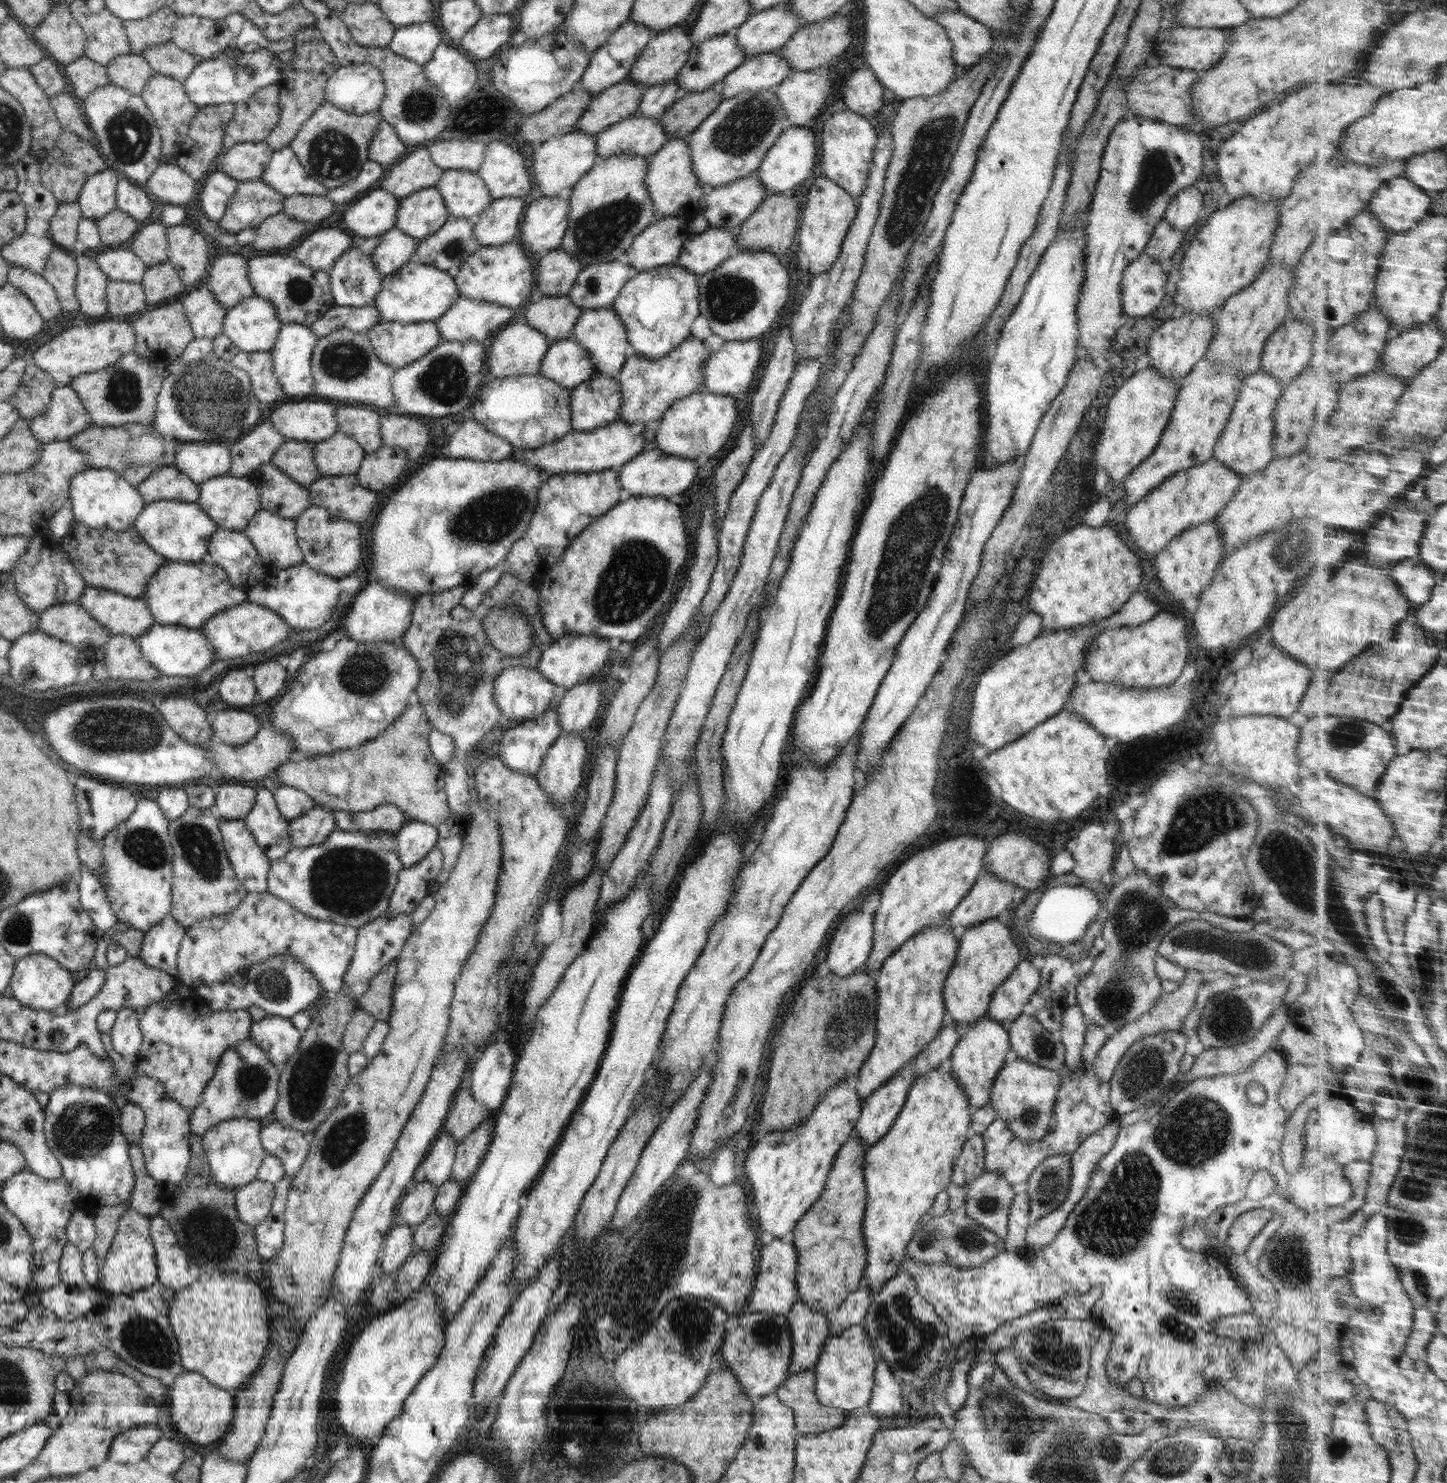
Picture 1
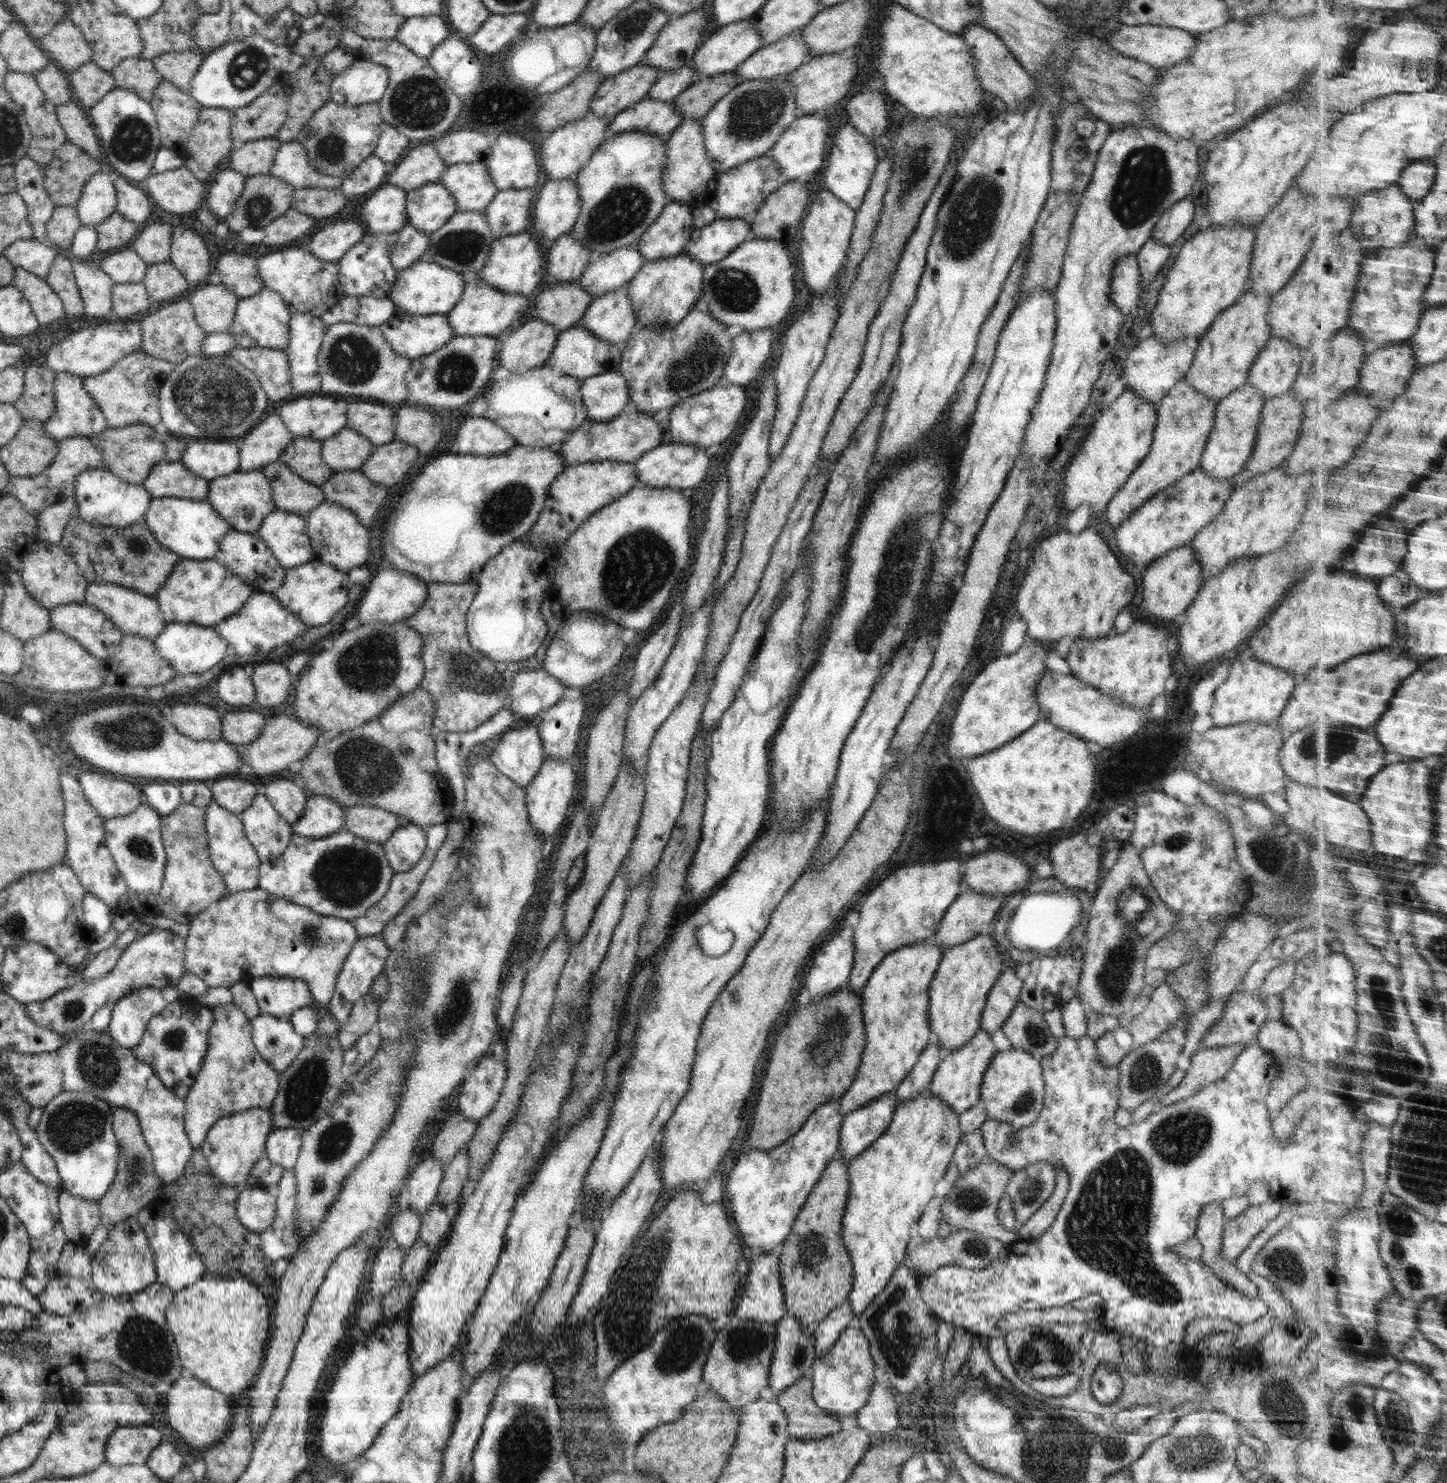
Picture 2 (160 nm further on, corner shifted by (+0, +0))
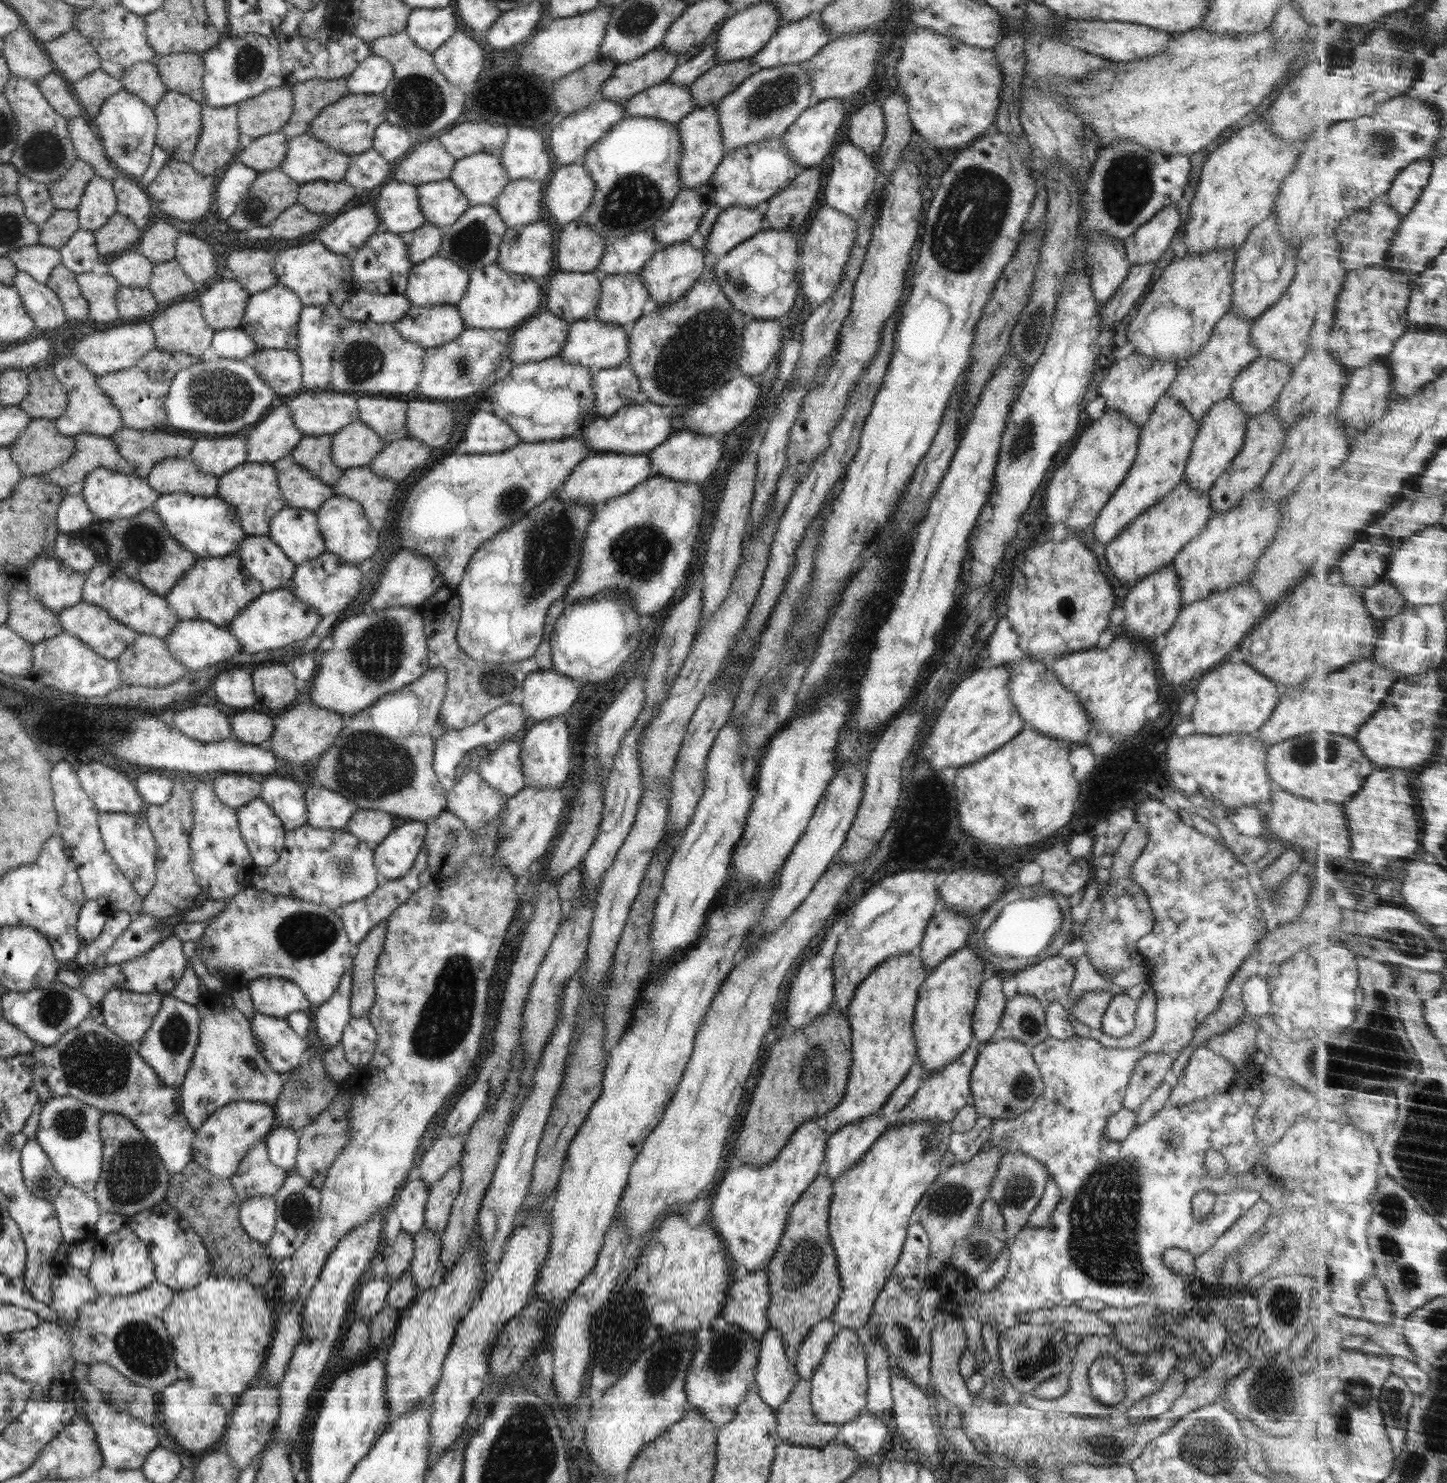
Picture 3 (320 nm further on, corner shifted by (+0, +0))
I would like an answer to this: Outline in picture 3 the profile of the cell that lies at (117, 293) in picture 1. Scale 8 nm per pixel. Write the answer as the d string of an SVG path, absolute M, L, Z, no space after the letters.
M119 286L116 293L116 304L122 319L148 318L156 312L156 300L149 288Z

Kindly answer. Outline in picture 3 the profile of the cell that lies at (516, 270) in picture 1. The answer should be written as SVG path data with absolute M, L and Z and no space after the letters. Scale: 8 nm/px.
M536 221L527 225L508 227L499 246L496 266L508 271L508 274L520 274L522 278L530 278L536 286L547 285L548 276L552 276L556 264L553 246L556 245L557 230L546 221Z

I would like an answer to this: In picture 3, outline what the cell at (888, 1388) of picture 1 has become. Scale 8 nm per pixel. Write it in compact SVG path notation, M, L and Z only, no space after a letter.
M864 1408L853 1421L839 1426L837 1439L843 1440L847 1446L855 1450L862 1462L874 1456L884 1446L889 1428L880 1417L873 1416Z

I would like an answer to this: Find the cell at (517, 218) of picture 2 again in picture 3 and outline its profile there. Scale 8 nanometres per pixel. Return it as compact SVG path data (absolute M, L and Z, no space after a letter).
M521 178L508 181L494 208L507 228L512 228L538 221L543 205L541 181Z

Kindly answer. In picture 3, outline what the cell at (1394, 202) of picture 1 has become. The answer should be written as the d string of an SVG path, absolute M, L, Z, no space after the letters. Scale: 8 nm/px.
M1385 197L1378 199L1368 209L1364 209L1343 221L1343 225L1336 232L1336 237L1342 243L1341 251L1346 271L1350 273L1354 270L1382 265L1388 259L1390 245L1393 238L1397 237L1403 219Z

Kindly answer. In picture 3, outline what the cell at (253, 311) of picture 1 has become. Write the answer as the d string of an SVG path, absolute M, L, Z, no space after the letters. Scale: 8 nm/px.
M277 283L270 289L250 296L239 328L252 338L257 348L296 350L298 348L297 324L302 308L298 296L290 288L286 289L286 286Z

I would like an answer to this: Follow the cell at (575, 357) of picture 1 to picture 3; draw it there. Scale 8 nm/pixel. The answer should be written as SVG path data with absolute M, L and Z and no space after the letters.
M578 319L568 328L566 343L560 356L569 363L588 367L592 372L627 364L629 358L628 329L620 328L616 323L605 323L598 319Z

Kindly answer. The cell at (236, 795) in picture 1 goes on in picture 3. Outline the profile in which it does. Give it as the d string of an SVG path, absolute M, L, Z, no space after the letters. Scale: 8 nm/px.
M226 773L215 779L213 790L229 808L238 809L261 795L261 783L245 774Z

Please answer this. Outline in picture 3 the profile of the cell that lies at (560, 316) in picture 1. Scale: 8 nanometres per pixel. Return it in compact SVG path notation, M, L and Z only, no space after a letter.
M555 270L547 282L547 312L571 324L578 319L596 319L601 282L595 273Z

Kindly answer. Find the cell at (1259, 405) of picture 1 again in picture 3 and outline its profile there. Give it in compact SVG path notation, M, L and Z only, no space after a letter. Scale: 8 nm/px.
M1230 396L1218 401L1212 406L1208 413L1199 421L1196 438L1192 445L1186 468L1183 472L1183 480L1197 492L1208 492L1214 484L1217 476L1222 474L1231 460L1242 448L1247 422L1250 417L1242 411L1242 407L1234 402Z

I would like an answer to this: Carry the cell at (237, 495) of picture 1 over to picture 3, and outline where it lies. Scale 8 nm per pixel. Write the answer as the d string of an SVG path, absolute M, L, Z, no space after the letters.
M246 461L229 470L219 477L216 496L234 506L242 530L247 535L268 535L275 514L288 506L279 489L279 480L271 463L249 463Z

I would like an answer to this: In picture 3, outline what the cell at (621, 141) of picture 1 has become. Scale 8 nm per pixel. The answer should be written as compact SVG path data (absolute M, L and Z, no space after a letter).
M672 81L652 85L624 102L628 117L655 118L675 126L694 107L691 90Z

